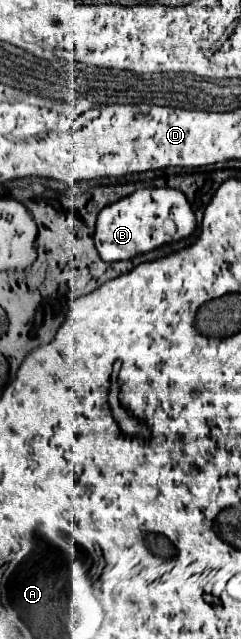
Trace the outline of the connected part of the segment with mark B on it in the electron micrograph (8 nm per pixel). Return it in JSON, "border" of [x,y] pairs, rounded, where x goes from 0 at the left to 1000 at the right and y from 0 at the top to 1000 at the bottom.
{"border":[[[598,294],[448,319],[398,347],[398,388],[440,410],[539,407],[573,397],[631,394],[664,385],[780,376],[813,363],[813,338],[763,300],[722,294]]]}

